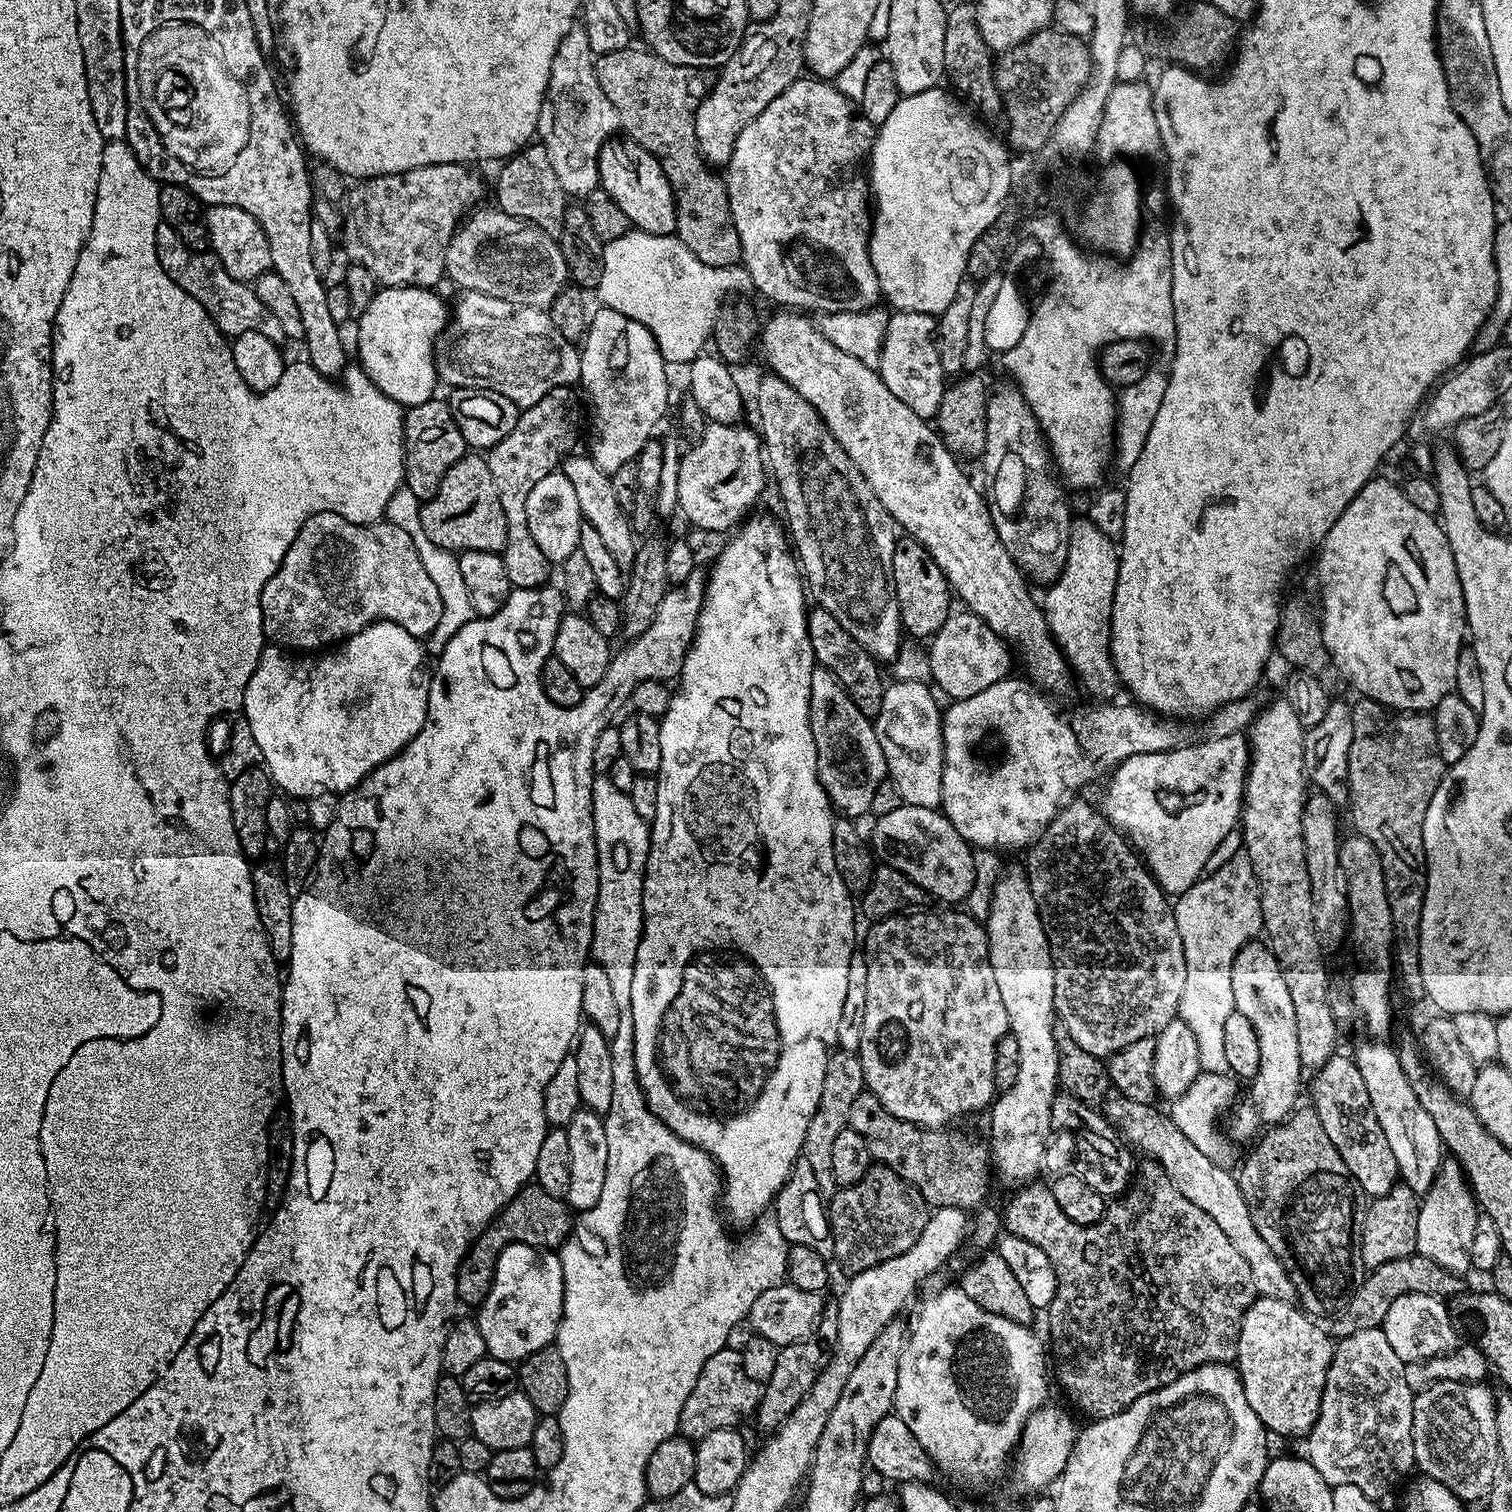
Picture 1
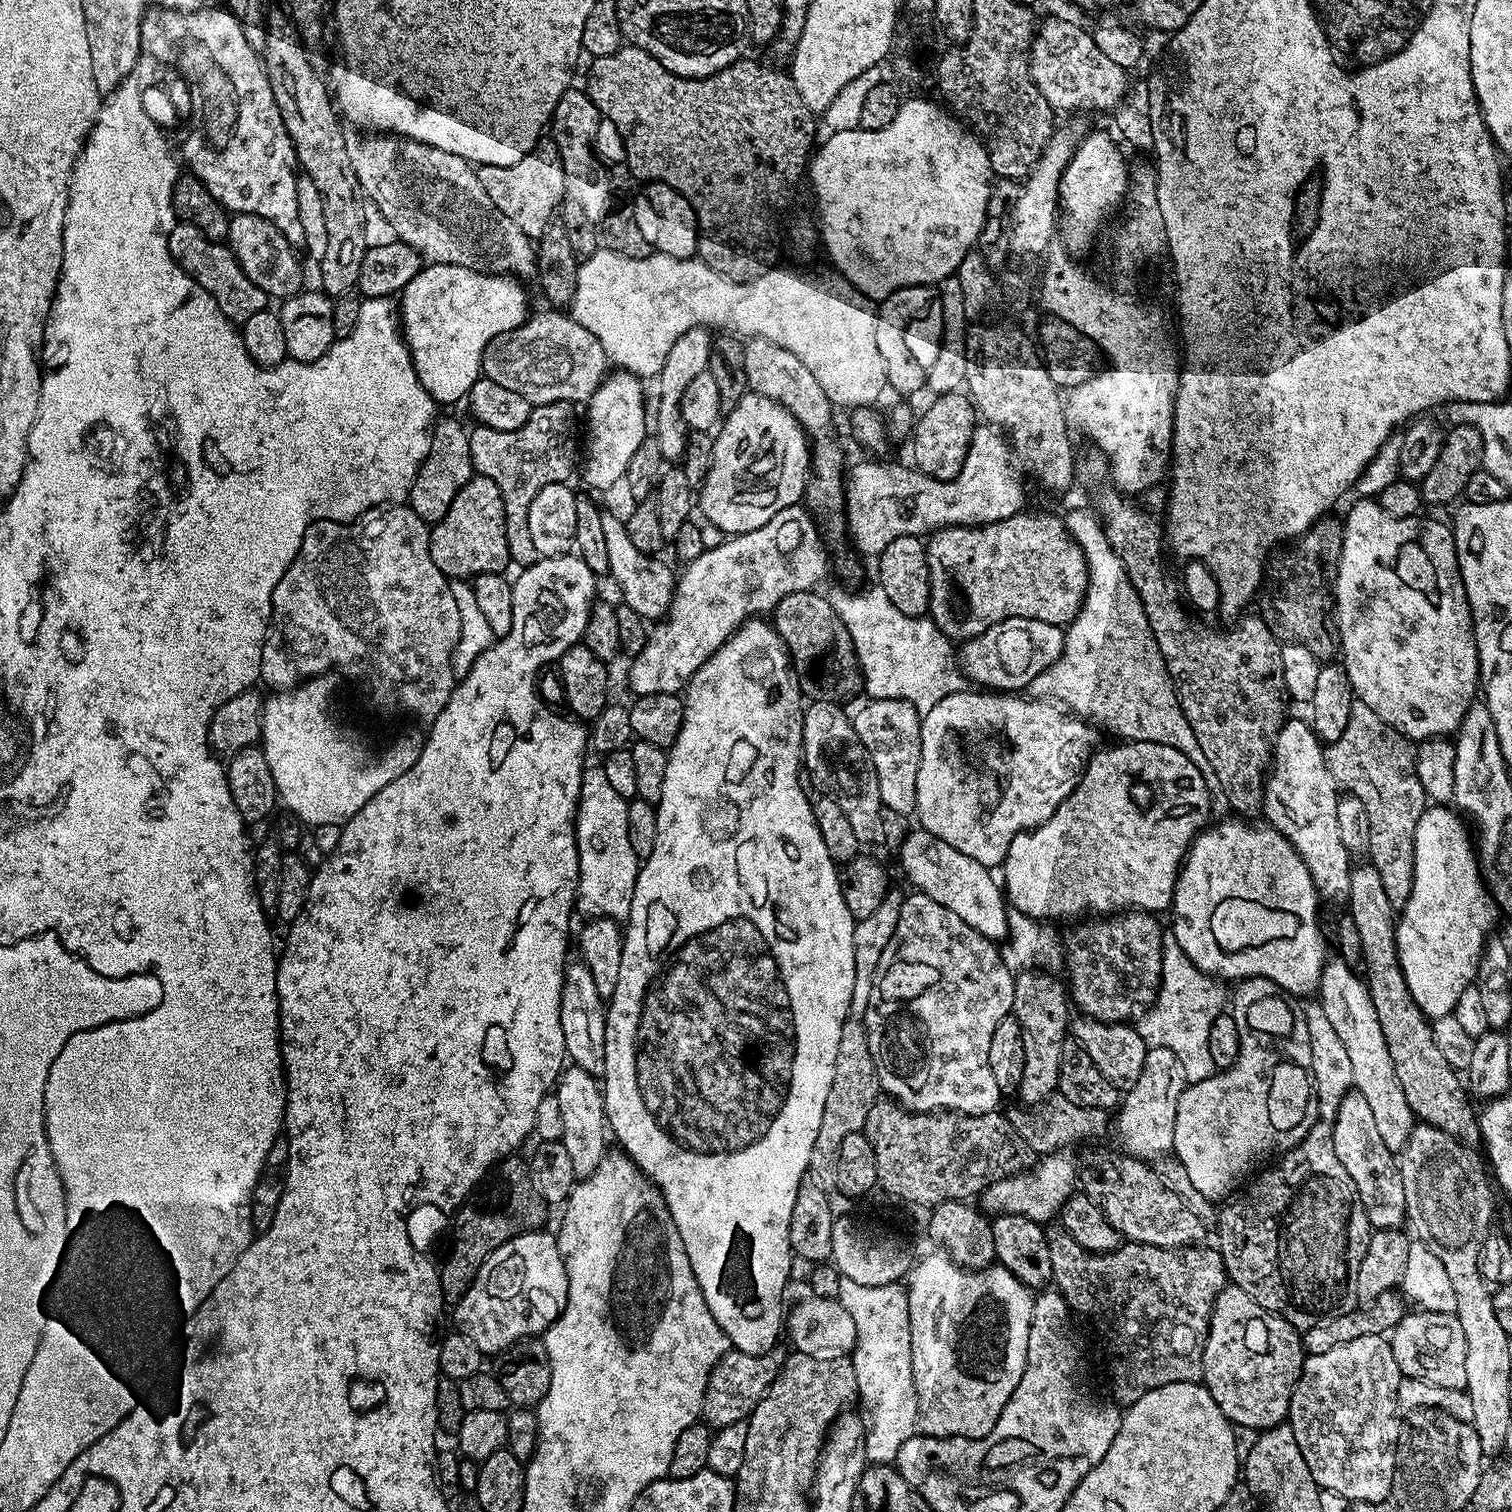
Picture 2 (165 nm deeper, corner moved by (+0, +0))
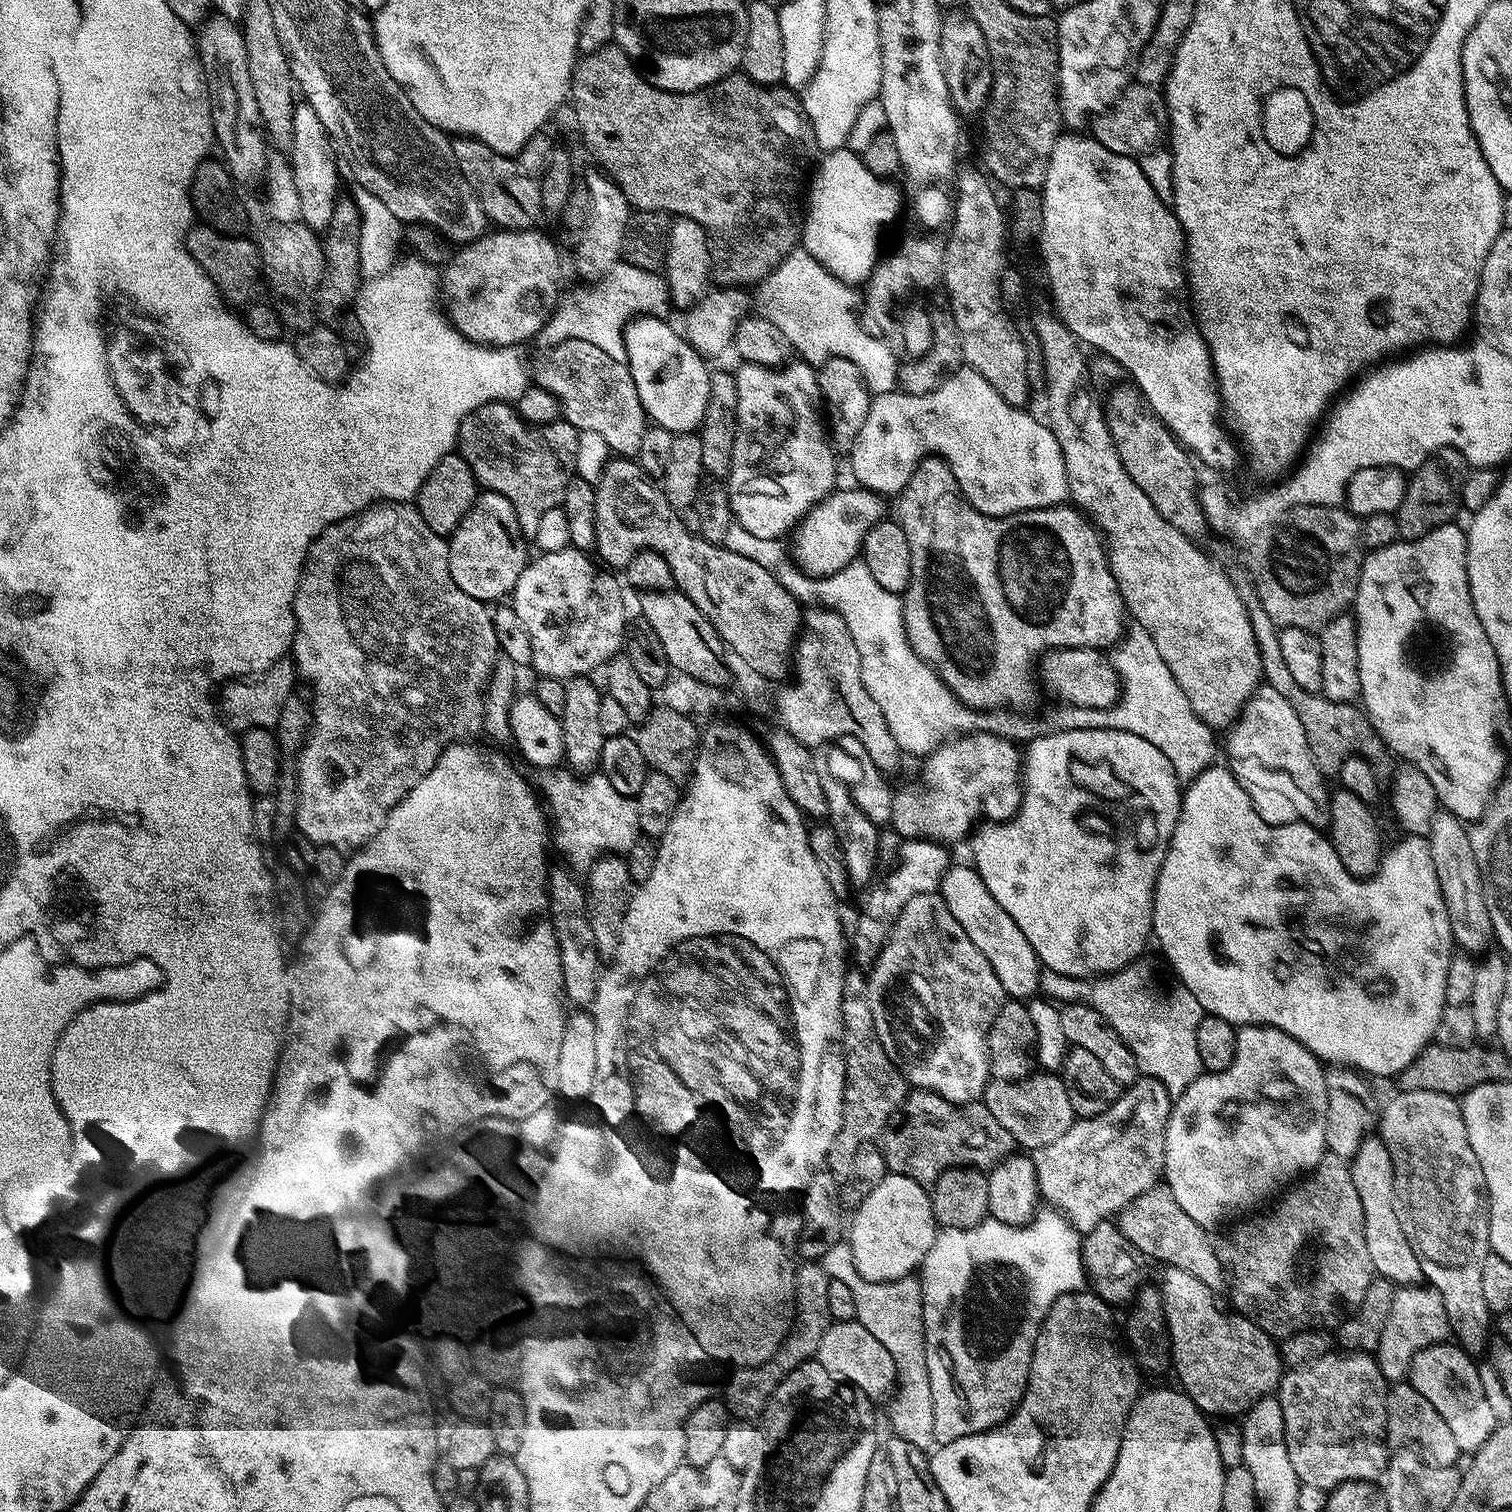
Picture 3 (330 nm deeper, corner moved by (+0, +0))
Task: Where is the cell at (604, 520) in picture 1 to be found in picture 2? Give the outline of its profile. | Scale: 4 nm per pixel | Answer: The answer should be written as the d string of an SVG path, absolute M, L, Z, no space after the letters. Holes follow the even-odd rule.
M610 510L602 511L602 531L606 534L606 554L610 558L607 575L620 587L619 599L636 611L645 621L656 622L667 617L672 606L672 595L676 591L677 573L671 572L655 555L637 550L630 542L628 525Z

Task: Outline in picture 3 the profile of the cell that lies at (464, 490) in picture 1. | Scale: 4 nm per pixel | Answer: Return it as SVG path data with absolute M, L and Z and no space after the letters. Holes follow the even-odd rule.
M481 491L448 540L450 578L454 578L458 590L470 594L470 598L503 601L515 589L522 570L530 562L524 543L526 537L518 526L514 506L510 506L502 494Z

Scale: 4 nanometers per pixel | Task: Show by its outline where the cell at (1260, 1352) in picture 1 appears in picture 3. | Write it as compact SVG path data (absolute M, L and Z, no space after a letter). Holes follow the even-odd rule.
M1177 1268L1165 1271L1162 1287L1162 1316L1166 1328L1172 1331L1170 1336L1170 1364L1176 1367L1179 1387L1191 1396L1201 1413L1239 1412L1253 1407L1252 1400L1277 1391L1282 1377L1282 1359L1277 1341L1262 1333L1258 1325L1241 1314L1227 1316L1222 1309L1216 1308L1217 1293L1212 1292L1197 1276L1190 1275Z

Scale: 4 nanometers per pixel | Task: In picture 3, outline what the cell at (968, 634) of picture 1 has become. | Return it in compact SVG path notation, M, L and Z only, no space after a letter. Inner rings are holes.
M1053 648L1043 653L1038 664L1038 680L1043 691L1045 688L1060 699L1057 701L1076 708L1110 708L1120 698L1120 679L1099 648Z

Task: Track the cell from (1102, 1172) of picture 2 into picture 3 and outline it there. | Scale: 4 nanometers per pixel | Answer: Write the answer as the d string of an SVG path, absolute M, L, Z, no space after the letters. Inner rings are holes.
M1157 1186L1146 1190L1141 1196L1128 1205L1118 1216L1120 1233L1125 1236L1145 1257L1161 1260L1168 1268L1177 1268L1205 1280L1225 1280L1224 1270L1216 1257L1214 1240L1209 1233L1174 1198L1166 1186Z

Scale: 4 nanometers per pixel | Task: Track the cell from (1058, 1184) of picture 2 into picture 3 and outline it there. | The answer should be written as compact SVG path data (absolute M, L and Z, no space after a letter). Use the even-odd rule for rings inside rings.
M1141 1075L1121 1091L1110 1107L1094 1116L1077 1119L1066 1130L1066 1134L1062 1134L1062 1138L1035 1153L1036 1182L1043 1203L1053 1204L1056 1207L1053 1209L1077 1232L1087 1234L1123 1212L1143 1192L1157 1187L1164 1175L1164 1131L1173 1103L1173 1097L1169 1096L1162 1082L1153 1076Z

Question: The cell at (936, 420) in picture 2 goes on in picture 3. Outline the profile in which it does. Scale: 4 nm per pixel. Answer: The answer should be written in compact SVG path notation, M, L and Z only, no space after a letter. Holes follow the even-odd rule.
M939 458L921 460L910 474L910 482L895 501L895 519L906 534L906 542L910 546L910 582L902 594L904 602L904 634L908 639L914 654L926 664L936 669L943 684L956 695L956 699L973 710L1017 710L1028 708L1036 700L1038 684L1028 675L1033 675L1034 665L1041 659L1043 653L1053 648L1099 648L1108 650L1119 641L1126 631L1126 609L1120 598L1114 574L1108 565L1106 546L1102 541L1097 525L1079 507L1053 506L1051 508L1036 508L1021 512L1016 522L1001 522L995 516L987 516L980 512L979 507L973 506L964 499L954 474L947 463Z

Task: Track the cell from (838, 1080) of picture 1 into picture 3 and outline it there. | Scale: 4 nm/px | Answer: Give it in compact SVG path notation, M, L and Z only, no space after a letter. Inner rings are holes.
M845 971L844 997L842 998L842 1022L844 1023L844 1109L842 1126L836 1135L836 1141L828 1152L827 1167L837 1177L847 1176L850 1170L850 1158L854 1150L863 1144L871 1144L879 1137L886 1122L902 1106L908 1097L910 1085L903 1074L890 1062L878 1034L874 1030L874 1014L870 1014L868 986L863 971Z

